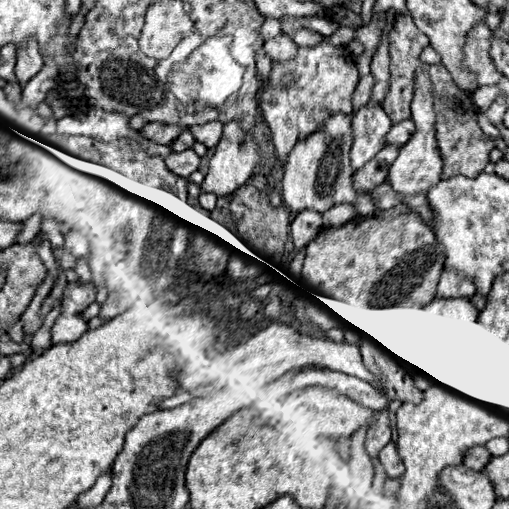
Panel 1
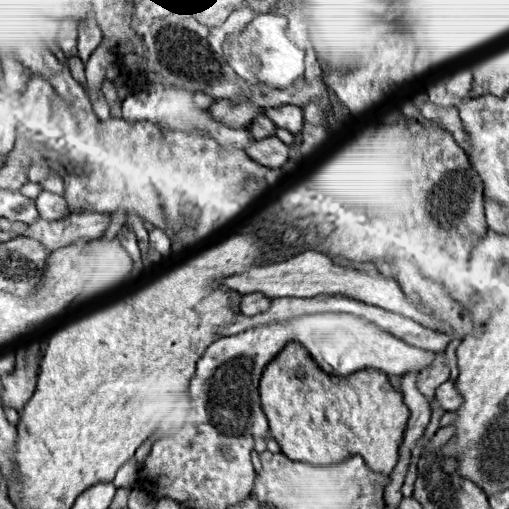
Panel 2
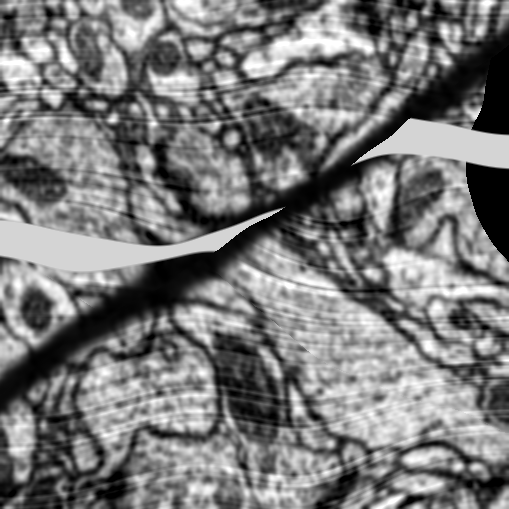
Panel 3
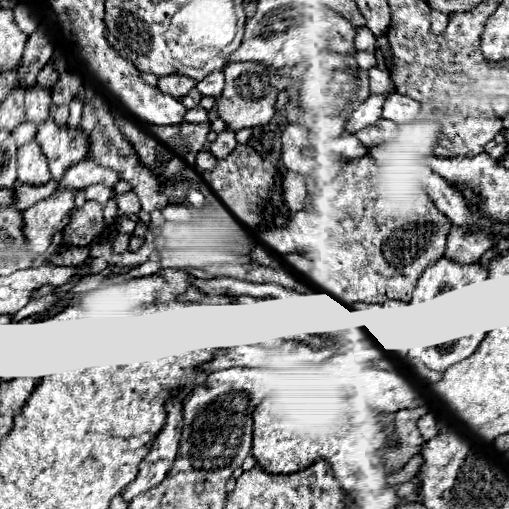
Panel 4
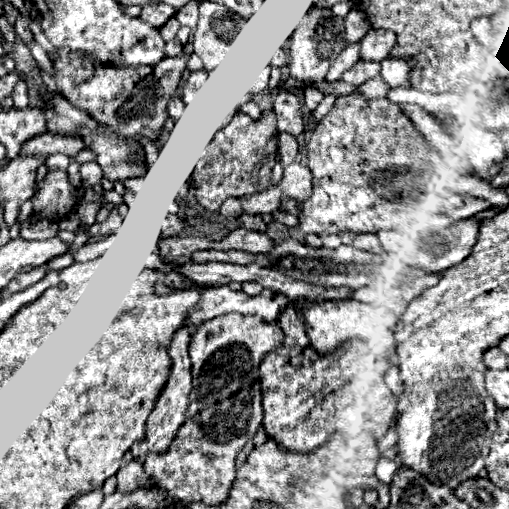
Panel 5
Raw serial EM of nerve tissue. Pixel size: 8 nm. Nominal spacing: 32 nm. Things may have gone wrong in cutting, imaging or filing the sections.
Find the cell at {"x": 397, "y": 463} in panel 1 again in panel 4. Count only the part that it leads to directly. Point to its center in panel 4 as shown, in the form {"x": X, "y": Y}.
{"x": 426, "y": 423}

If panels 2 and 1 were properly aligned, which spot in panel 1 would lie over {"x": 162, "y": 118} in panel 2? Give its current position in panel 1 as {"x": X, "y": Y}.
{"x": 97, "y": 135}

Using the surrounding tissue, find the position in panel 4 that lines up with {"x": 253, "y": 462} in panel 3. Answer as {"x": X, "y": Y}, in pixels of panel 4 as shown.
{"x": 217, "y": 491}

